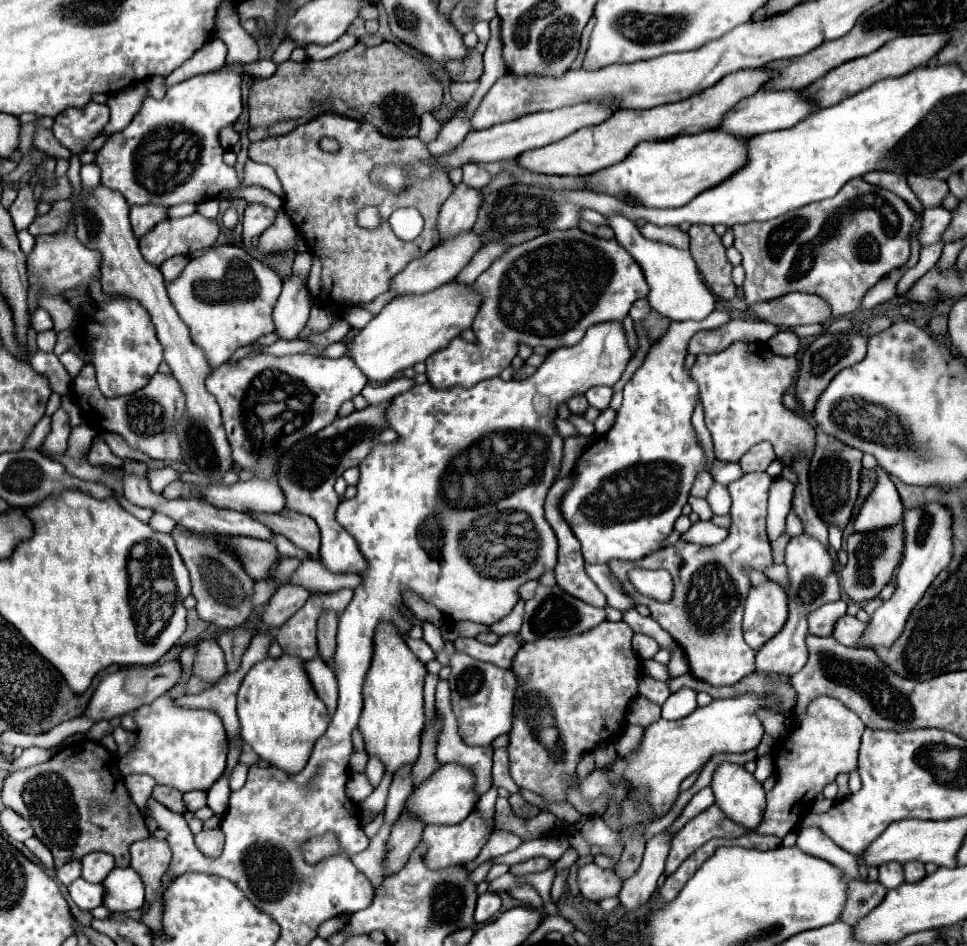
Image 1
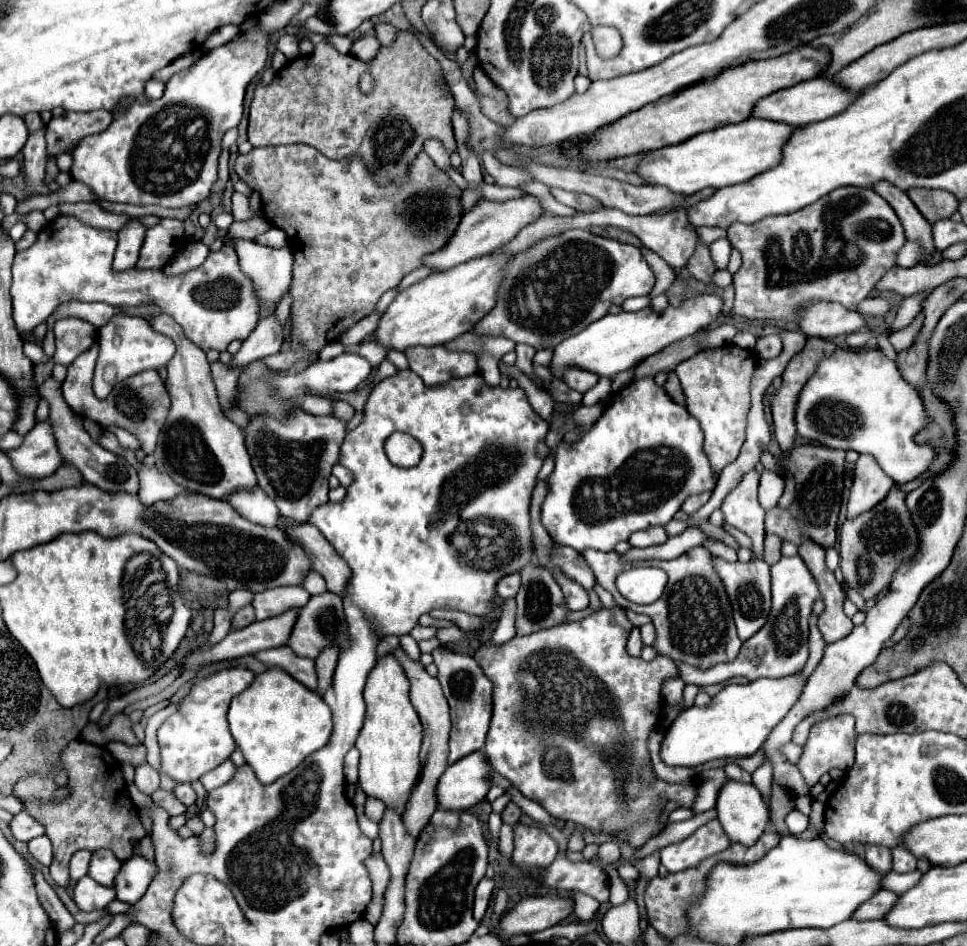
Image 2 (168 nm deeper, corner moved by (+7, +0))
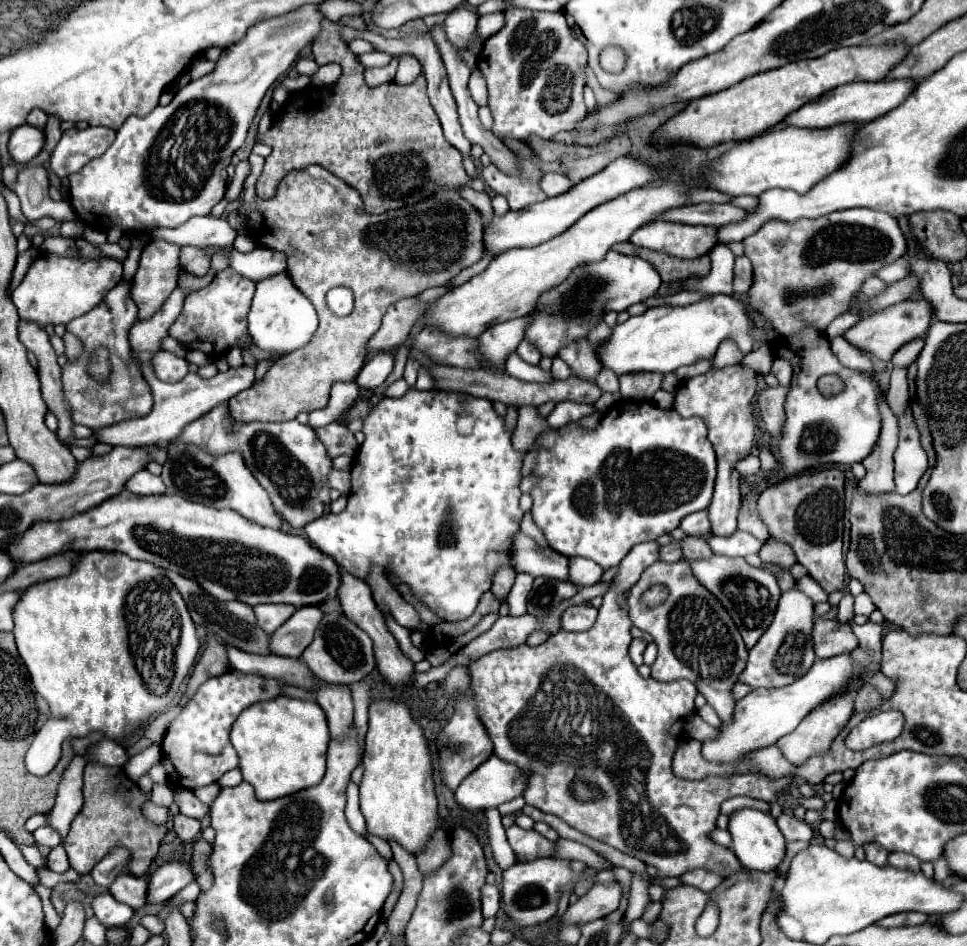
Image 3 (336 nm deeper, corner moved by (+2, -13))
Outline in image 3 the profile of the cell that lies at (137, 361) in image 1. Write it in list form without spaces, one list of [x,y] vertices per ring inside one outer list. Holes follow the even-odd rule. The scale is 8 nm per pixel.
[[[166,350],[156,352],[156,356],[152,358],[152,364],[154,364],[156,376],[162,382],[178,382],[182,380],[182,376],[188,374],[188,362]]]

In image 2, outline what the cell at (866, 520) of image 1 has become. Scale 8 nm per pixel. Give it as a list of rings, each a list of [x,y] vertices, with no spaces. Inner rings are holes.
[[[861,455],[855,463],[853,487],[847,503],[847,519],[867,513],[879,505],[889,495],[893,483],[895,481],[881,471],[871,455]]]

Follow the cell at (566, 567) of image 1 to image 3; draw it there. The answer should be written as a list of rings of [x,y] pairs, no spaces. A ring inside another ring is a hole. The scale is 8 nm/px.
[[[590,604],[570,606],[562,614],[562,628],[568,632],[586,632],[594,626],[596,616],[598,616],[598,610]]]

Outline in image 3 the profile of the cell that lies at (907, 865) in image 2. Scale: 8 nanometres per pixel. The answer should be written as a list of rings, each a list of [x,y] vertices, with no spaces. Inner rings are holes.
[[[890,852],[888,864],[894,866],[894,868],[912,870],[912,872],[918,872],[920,870],[920,860],[914,858],[912,854],[906,854],[906,852]]]

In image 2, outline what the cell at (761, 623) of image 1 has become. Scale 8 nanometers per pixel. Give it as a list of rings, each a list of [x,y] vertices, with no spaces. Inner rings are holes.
[[[719,557],[713,559],[717,573],[721,575],[725,589],[729,593],[731,599],[731,607],[733,607],[733,617],[735,617],[735,625],[737,625],[737,633],[741,641],[747,641],[749,637],[753,637],[767,621],[769,611],[771,611],[771,581],[769,581],[769,565],[763,559],[751,559],[749,563],[727,563]]]

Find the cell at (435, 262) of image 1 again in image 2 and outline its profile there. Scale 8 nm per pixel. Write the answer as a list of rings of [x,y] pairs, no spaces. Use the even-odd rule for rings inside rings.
[[[527,195],[523,199],[511,199],[505,203],[483,201],[481,205],[477,205],[477,209],[465,213],[461,217],[455,233],[449,237],[449,241],[439,251],[425,255],[421,259],[421,263],[423,263],[423,267],[427,267],[431,271],[449,271],[461,263],[489,255],[489,253],[497,251],[497,247],[501,247],[501,243],[507,243],[509,239],[513,239],[513,235],[517,235],[517,231],[521,227],[533,223],[541,213],[543,213],[541,203],[533,195]]]

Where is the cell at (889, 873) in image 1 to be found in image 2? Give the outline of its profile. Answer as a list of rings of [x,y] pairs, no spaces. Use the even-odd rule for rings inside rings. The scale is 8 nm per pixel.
[[[865,847],[865,861],[871,869],[889,873],[891,871],[891,849],[889,847]]]

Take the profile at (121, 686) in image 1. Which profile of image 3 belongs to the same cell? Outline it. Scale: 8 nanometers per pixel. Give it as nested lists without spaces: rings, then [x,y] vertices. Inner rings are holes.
[[[318,606],[298,608],[278,632],[270,638],[270,650],[278,656],[298,658],[306,646],[314,640],[318,622],[324,618],[324,612]]]

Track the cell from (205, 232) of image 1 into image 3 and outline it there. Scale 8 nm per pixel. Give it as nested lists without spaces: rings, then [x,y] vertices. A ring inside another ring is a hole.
[[[152,240],[144,246],[140,266],[138,266],[138,272],[136,272],[136,276],[132,280],[132,288],[130,288],[130,296],[138,306],[138,318],[142,318],[142,320],[152,318],[162,308],[162,304],[170,296],[170,292],[178,286],[178,270],[180,270],[178,254],[180,254],[180,248],[170,242],[164,242],[164,240]]]

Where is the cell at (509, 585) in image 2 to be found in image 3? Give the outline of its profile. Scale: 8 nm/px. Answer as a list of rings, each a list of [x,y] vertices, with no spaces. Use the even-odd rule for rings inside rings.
[[[498,568],[496,572],[494,572],[494,580],[492,580],[492,592],[498,596],[498,598],[504,598],[504,596],[508,596],[508,592],[510,592],[510,588],[512,588],[512,584],[514,584],[514,576],[516,576],[516,572],[512,570],[512,568]]]

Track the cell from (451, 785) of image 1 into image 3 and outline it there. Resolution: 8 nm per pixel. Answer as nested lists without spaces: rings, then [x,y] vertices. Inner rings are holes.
[[[492,756],[458,786],[456,802],[466,810],[498,808],[498,804],[522,796],[526,778],[528,776],[516,764]]]

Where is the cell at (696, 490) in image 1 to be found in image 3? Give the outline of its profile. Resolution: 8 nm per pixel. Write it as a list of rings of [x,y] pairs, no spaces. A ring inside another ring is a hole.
[[[700,510],[700,512],[696,512],[696,514],[688,514],[688,516],[680,522],[680,528],[684,530],[684,534],[708,536],[708,534],[710,534],[710,522],[708,522],[706,510]]]

